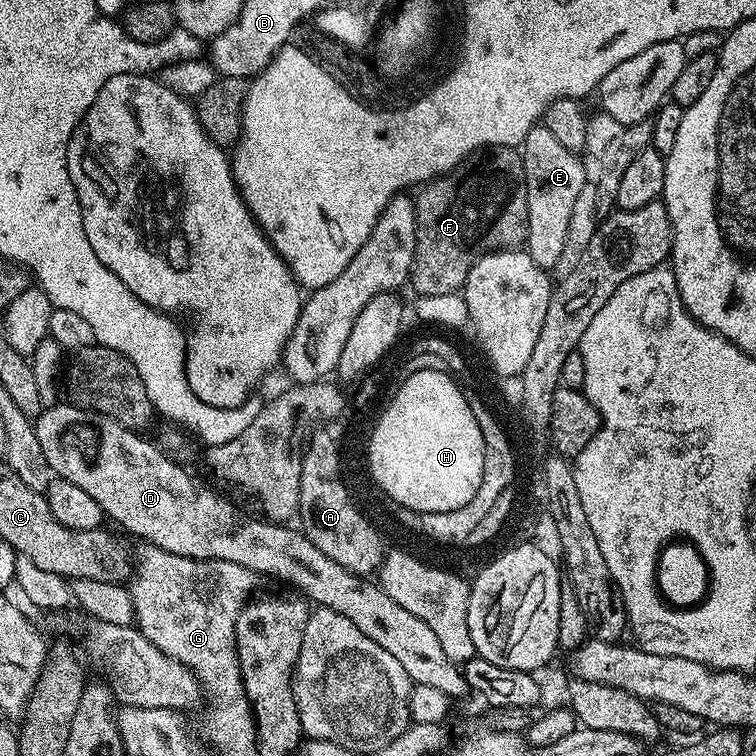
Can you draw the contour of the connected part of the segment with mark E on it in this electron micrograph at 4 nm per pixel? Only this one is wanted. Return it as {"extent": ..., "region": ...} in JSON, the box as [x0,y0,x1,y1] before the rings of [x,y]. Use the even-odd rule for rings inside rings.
{"extent":[522,126,586,270],"region":[[[542,126],[534,127],[526,134],[522,145],[526,170],[526,202],[528,203],[528,238],[526,251],[538,267],[550,270],[566,247],[566,230],[570,230],[570,214],[574,214],[574,202],[582,194],[586,177],[584,164],[577,153],[566,150],[555,140],[554,134]]]}

